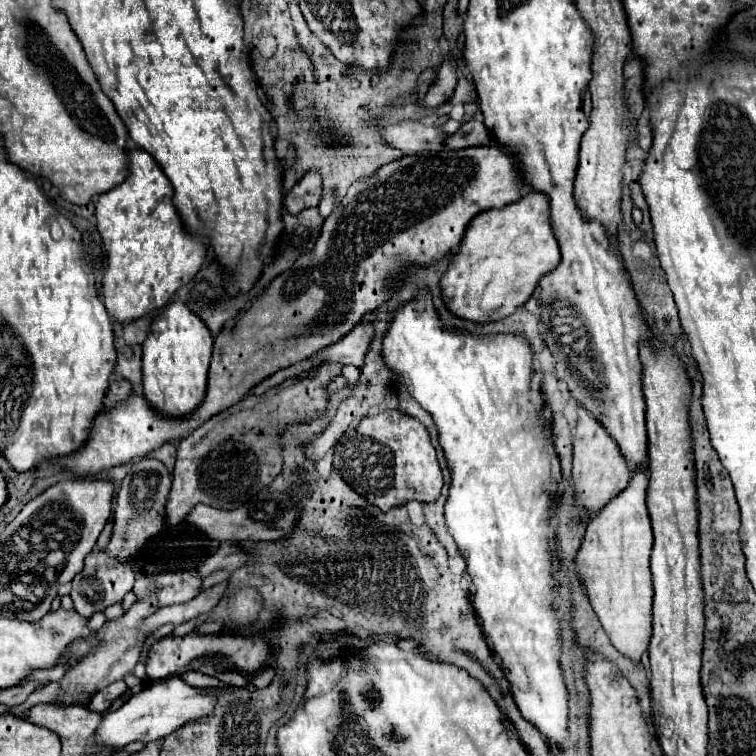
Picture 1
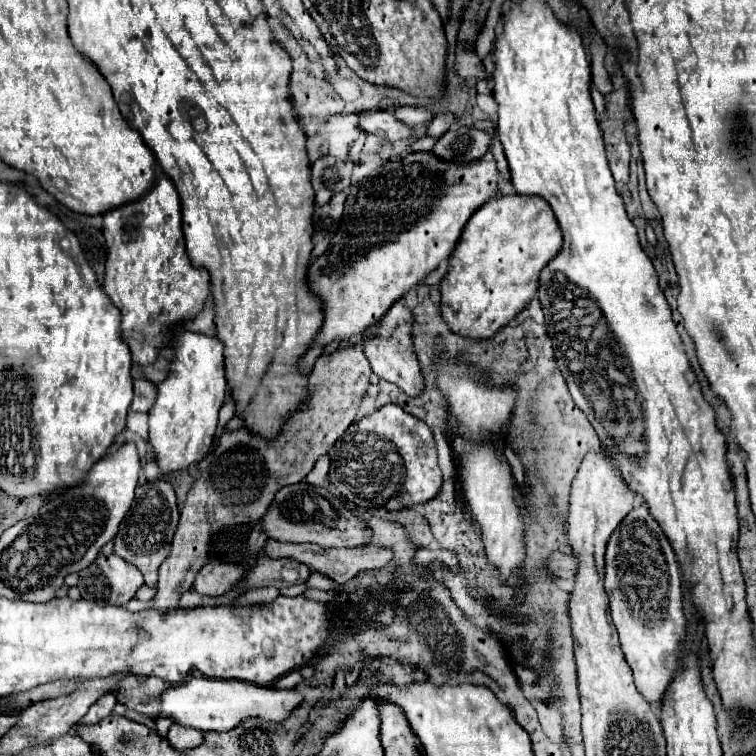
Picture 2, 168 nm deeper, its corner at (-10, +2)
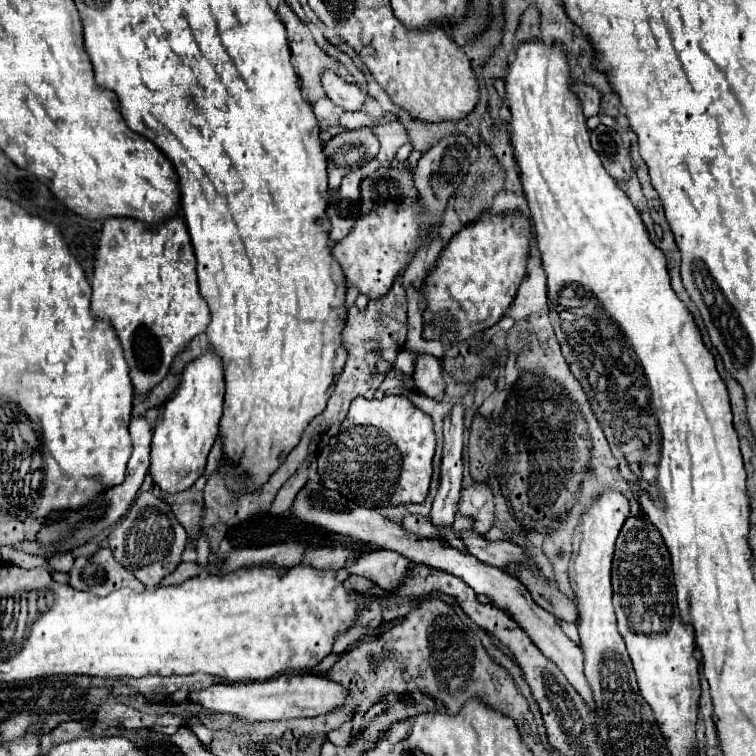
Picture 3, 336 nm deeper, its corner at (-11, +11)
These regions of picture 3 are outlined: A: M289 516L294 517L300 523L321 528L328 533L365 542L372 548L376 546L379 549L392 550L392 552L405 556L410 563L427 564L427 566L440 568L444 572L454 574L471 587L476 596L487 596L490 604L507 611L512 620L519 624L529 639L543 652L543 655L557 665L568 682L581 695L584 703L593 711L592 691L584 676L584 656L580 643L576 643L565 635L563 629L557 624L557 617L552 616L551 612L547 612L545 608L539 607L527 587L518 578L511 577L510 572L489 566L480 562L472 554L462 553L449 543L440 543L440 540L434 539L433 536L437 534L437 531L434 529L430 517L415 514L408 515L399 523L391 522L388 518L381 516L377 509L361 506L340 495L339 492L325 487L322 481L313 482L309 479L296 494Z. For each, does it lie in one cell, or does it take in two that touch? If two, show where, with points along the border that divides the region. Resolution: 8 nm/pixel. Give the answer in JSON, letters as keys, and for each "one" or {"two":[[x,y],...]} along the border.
{"A":{"two":[[399,522],[399,525],[410,534],[419,537],[432,537]]}}

